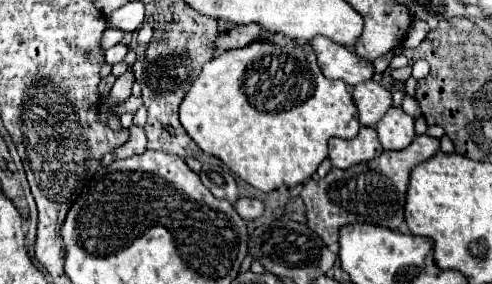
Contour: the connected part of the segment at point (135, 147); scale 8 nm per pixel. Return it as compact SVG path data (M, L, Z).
M128 128L130 130L130 136L128 140L118 146L114 150L114 160L120 160L120 158L126 158L126 156L132 156L132 154L140 154L144 148L146 148L146 136L144 136L144 130L142 128Z

